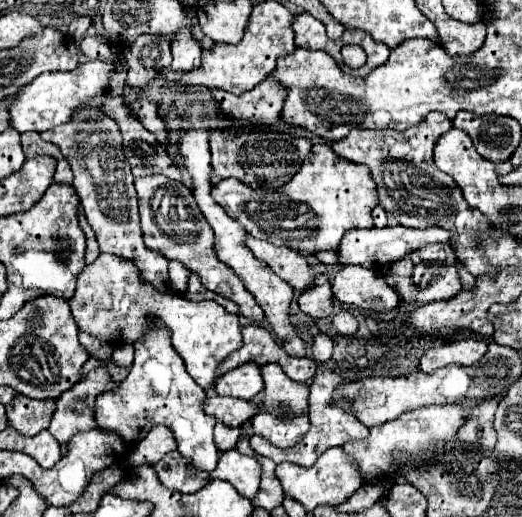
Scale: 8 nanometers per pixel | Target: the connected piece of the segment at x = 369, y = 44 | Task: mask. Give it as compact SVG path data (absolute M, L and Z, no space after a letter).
M354 30L354 44L362 46L364 52L366 52L366 64L358 70L354 68L348 68L342 60L338 60L338 66L346 72L346 74L354 74L354 76L366 76L370 70L374 70L376 66L384 64L388 60L388 54L390 54L390 48L382 42L376 42L370 34L366 34L364 30Z

